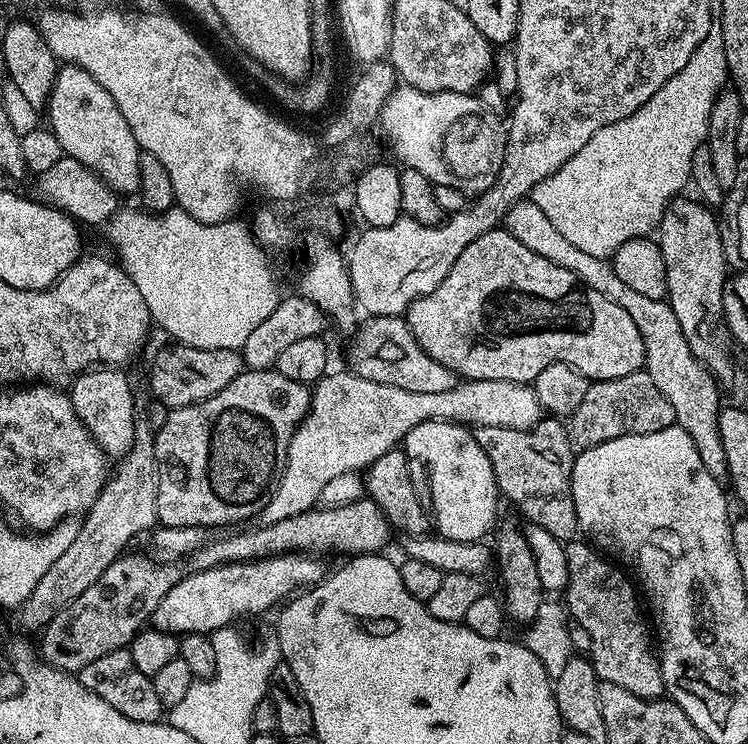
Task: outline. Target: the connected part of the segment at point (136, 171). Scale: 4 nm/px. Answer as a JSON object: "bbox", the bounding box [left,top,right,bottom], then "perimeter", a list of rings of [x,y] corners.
{"bbox":[46,64,141,194],"perimeter":[[[64,64],[56,73],[54,90],[48,95],[48,107],[46,109],[47,127],[51,128],[54,138],[62,142],[64,155],[82,162],[94,174],[98,174],[105,180],[118,194],[124,192],[139,193],[140,190],[140,153],[141,149],[134,138],[134,130],[130,130],[130,122],[122,118],[122,110],[118,110],[118,102],[86,74],[77,64]]]}

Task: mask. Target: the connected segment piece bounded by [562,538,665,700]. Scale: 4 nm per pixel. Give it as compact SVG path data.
M583 539L567 541L564 549L568 584L563 590L562 600L567 615L580 622L590 634L589 653L597 676L603 683L622 686L622 690L630 690L630 694L641 696L644 700L663 697L665 691L660 657L654 647L650 624L644 621L644 612L640 609L641 597L633 581L611 559L605 558Z

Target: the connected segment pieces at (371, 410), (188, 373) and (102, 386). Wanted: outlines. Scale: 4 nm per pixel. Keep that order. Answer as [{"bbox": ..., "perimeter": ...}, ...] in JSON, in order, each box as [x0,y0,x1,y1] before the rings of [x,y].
[{"bbox":[258,370,542,525],"perimeter":[[[341,370],[329,371],[311,389],[312,401],[304,420],[294,430],[290,438],[284,466],[278,473],[278,479],[268,497],[266,506],[258,517],[261,525],[282,522],[282,518],[294,518],[303,512],[309,512],[319,501],[322,489],[333,478],[347,472],[360,472],[367,469],[382,454],[397,447],[414,426],[427,420],[448,420],[451,424],[468,426],[506,426],[507,428],[533,428],[542,419],[542,409],[536,397],[535,387],[505,380],[464,380],[450,390],[441,390],[438,394],[414,394],[410,390],[398,390],[398,386],[386,386],[382,382],[370,382],[353,372]]]},{"bbox":[148,343,245,410],"perimeter":[[[169,343],[169,348],[164,348],[152,360],[152,369],[148,372],[148,384],[152,387],[152,396],[158,402],[162,402],[169,410],[190,406],[218,394],[218,390],[226,390],[234,378],[238,378],[240,372],[245,371],[244,357],[235,348],[230,350],[204,350],[195,348],[189,344]]]},{"bbox":[70,366,136,458],"perimeter":[[[92,366],[81,372],[70,385],[72,405],[94,442],[105,457],[119,458],[130,450],[136,437],[136,404],[132,401],[132,384],[128,376],[116,366]]]}]

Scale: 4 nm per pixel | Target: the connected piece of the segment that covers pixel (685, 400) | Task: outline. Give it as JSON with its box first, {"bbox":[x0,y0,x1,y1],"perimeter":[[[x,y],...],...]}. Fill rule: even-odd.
{"bbox":[502,198,727,481],"perimeter":[[[531,198],[519,200],[510,206],[502,217],[502,224],[510,235],[522,242],[522,246],[534,250],[534,254],[542,254],[542,258],[550,258],[554,266],[570,270],[586,286],[598,290],[603,296],[610,298],[610,302],[618,302],[618,306],[622,306],[622,310],[626,310],[626,314],[634,318],[634,326],[638,326],[638,334],[642,334],[644,343],[643,371],[648,372],[650,378],[654,378],[654,386],[658,386],[666,402],[674,406],[676,424],[686,430],[686,434],[690,434],[706,470],[710,470],[716,480],[727,481],[726,450],[722,450],[722,434],[718,434],[722,388],[716,377],[708,371],[708,367],[693,354],[690,342],[686,334],[682,334],[682,326],[678,326],[678,318],[674,318],[674,310],[669,306],[667,299],[646,298],[643,294],[630,290],[630,286],[626,286],[626,282],[622,282],[622,278],[614,274],[608,260],[594,258],[594,254],[585,254],[567,238],[562,238],[562,234],[554,230],[550,218],[546,218],[546,214],[538,210]]]}

